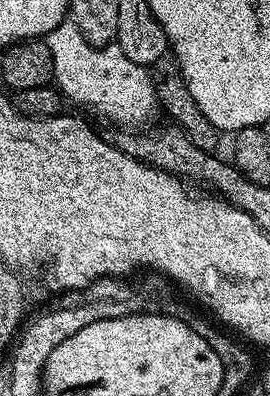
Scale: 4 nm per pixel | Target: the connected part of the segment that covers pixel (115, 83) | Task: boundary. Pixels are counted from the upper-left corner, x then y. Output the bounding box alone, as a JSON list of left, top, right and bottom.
[43,21,158,127]

